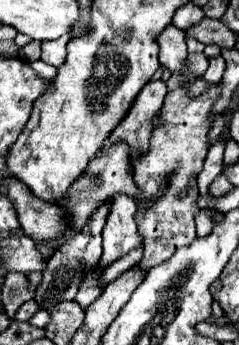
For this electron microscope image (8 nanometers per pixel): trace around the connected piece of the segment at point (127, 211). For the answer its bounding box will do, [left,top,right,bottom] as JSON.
[101,194,141,268]

